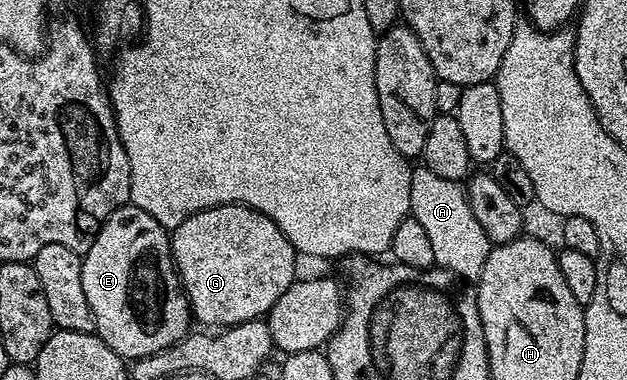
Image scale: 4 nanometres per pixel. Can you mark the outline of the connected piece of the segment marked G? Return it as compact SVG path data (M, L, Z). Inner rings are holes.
M213 206L207 210L196 212L192 216L188 216L184 220L184 224L180 224L170 234L170 255L174 257L174 268L178 271L178 277L182 279L182 286L186 290L186 296L190 299L190 308L195 319L198 318L203 322L206 328L229 328L239 326L242 322L253 322L261 319L263 316L269 315L273 306L280 300L280 296L284 296L284 292L296 280L294 274L294 258L296 259L296 251L294 245L291 244L284 236L284 232L280 232L280 228L276 228L276 224L272 220L268 220L268 216L264 216L260 212L256 212L251 206Z

